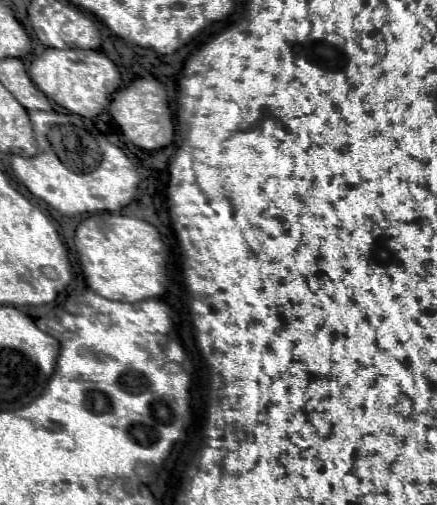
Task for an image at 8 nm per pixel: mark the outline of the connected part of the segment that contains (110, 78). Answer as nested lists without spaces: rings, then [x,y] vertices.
[[[46,48],[30,66],[30,80],[58,106],[70,110],[72,114],[94,118],[110,104],[110,96],[120,86],[120,72],[114,62],[98,50],[56,50]]]

